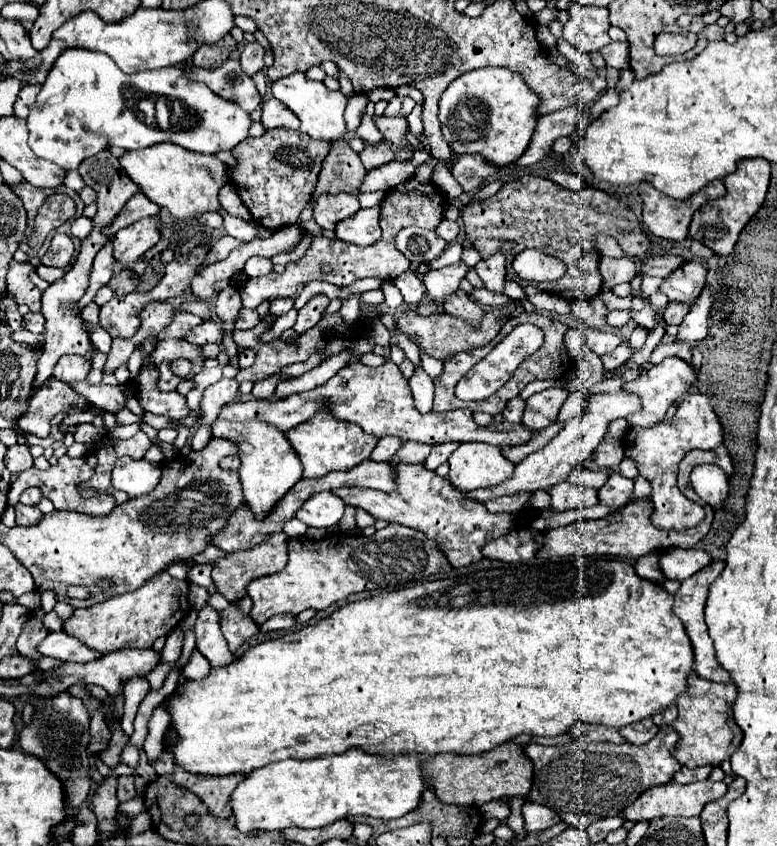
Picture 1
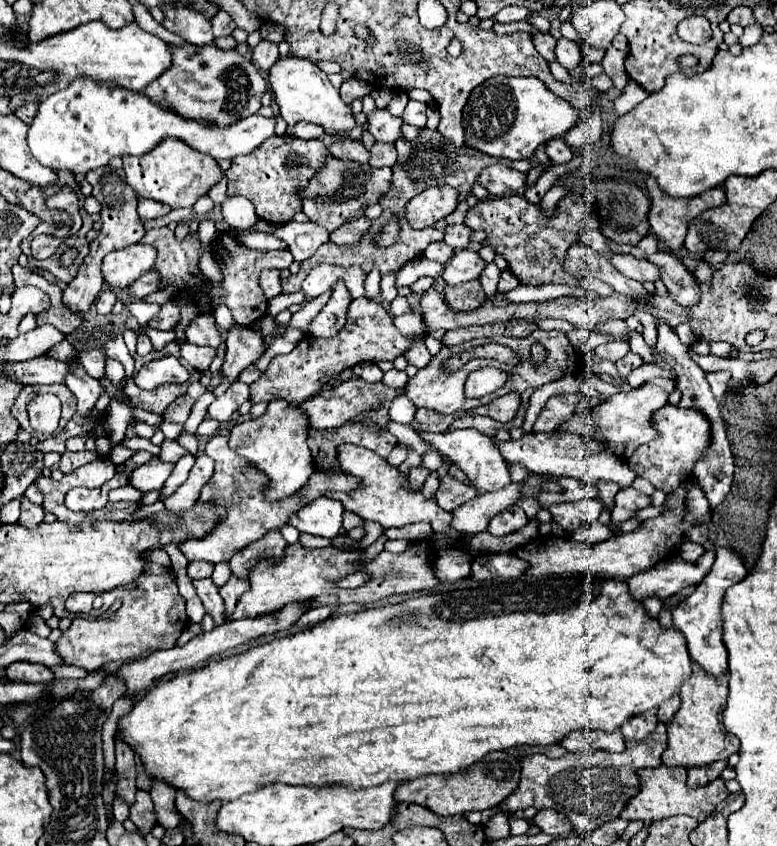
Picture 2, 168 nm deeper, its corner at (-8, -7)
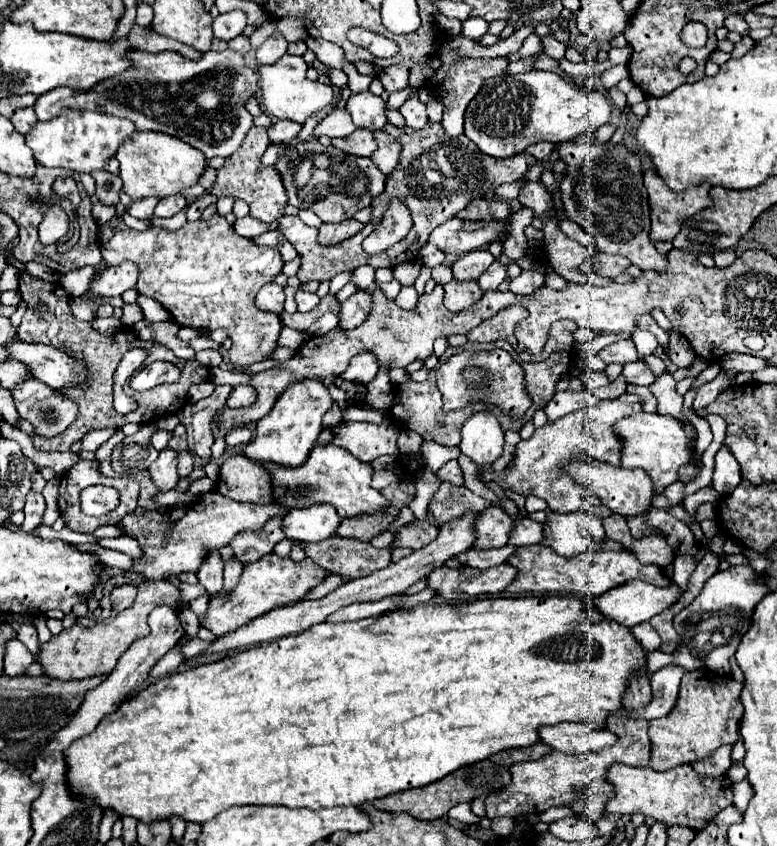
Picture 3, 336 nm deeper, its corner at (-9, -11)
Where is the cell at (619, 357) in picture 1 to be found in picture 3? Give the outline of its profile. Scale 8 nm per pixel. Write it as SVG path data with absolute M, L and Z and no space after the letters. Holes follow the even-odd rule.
M632 362L624 366L624 376L628 384L636 384L636 386L650 386L656 380L652 370L644 362Z

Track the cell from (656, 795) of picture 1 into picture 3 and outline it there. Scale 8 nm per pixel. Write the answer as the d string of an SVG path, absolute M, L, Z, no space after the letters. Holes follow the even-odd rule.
M614 762L608 768L606 780L614 786L616 796L606 802L606 812L612 814L644 814L670 826L688 826L692 830L704 828L722 808L732 804L732 782L728 776L702 776L692 766L676 766L666 772L656 772L650 766L626 766Z

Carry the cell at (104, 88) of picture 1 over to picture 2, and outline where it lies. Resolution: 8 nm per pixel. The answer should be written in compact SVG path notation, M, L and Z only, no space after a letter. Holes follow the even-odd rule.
M79 76L67 88L41 102L37 116L29 126L27 142L33 156L43 166L69 170L73 174L87 174L95 168L107 166L113 156L143 156L167 136L177 138L215 160L231 160L253 152L261 142L273 136L273 130L275 118L265 118L261 114L241 118L235 124L221 128L217 122L185 118L171 106L163 106L163 102L155 102L141 92L119 86L103 86L93 78Z

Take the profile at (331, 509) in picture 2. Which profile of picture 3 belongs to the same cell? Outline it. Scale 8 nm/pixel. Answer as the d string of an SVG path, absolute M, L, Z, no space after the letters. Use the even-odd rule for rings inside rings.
M312 504L308 508L294 508L284 516L282 532L294 542L320 542L336 534L340 516L332 506Z

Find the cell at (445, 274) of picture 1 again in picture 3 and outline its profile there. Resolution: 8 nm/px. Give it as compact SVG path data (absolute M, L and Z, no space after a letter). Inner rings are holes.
M482 248L482 250L472 250L468 254L462 254L458 260L454 260L452 270L456 280L478 280L482 272L488 270L488 266L494 262L494 256Z

